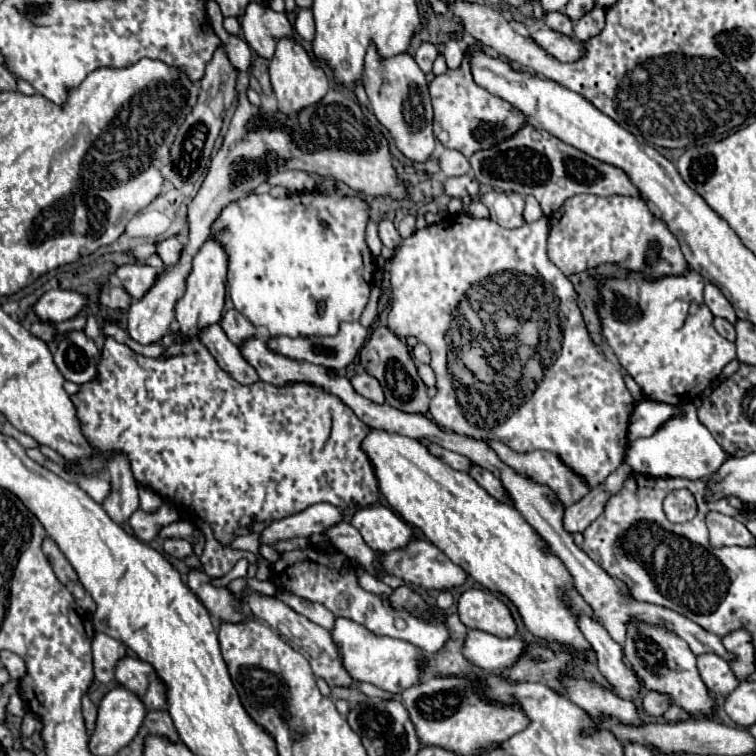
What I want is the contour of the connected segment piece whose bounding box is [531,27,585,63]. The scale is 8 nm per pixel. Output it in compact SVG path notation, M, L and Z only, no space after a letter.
M539 29L539 31L533 31L531 37L547 51L551 53L555 59L559 61L565 61L565 63L573 63L573 61L579 61L579 57L583 57L585 49L583 49L583 43L573 39L573 37L567 37L563 33L555 33L553 29Z

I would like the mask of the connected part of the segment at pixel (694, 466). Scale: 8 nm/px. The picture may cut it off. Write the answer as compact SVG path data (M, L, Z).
M693 403L683 405L685 417L669 419L653 437L631 441L627 447L625 463L635 471L649 477L681 477L691 481L711 481L711 473L723 465L727 455L721 445L713 439L713 435L703 427L697 419L697 411Z

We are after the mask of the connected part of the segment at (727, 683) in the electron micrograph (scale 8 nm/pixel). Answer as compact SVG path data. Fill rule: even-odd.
M715 653L699 655L697 657L697 667L699 667L701 679L705 681L705 685L713 693L729 695L741 683L741 679L733 673L731 665L723 657L719 657Z

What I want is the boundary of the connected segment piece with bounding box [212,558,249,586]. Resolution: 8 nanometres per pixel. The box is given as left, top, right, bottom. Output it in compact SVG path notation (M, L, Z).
M243 558L236 563L236 565L227 575L224 575L223 577L213 578L212 583L215 586L223 586L227 585L234 579L246 577L248 567L249 562L247 559Z

